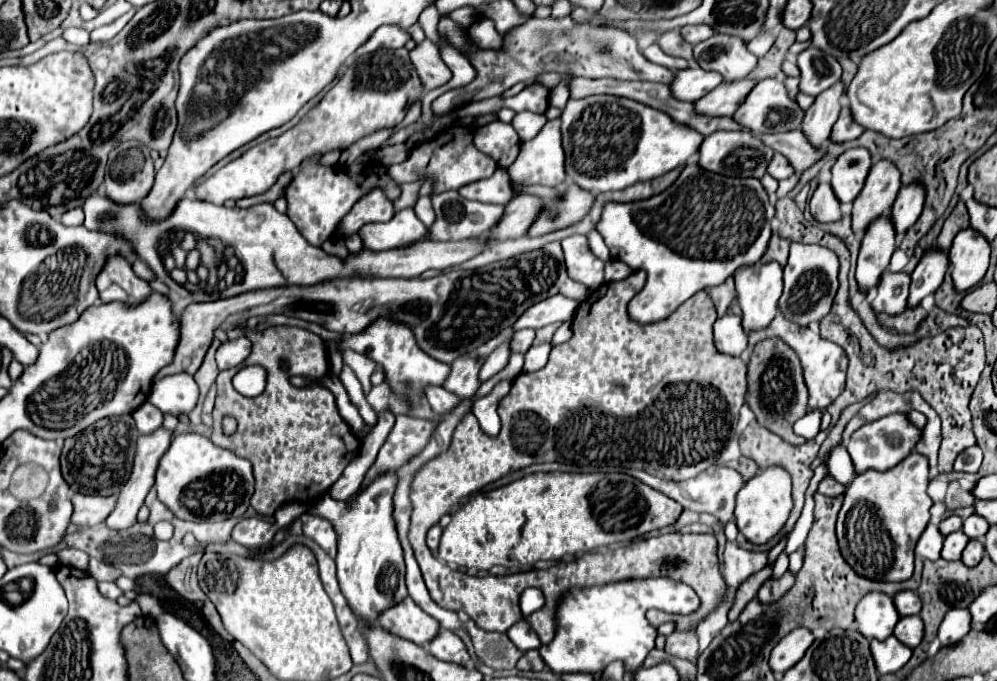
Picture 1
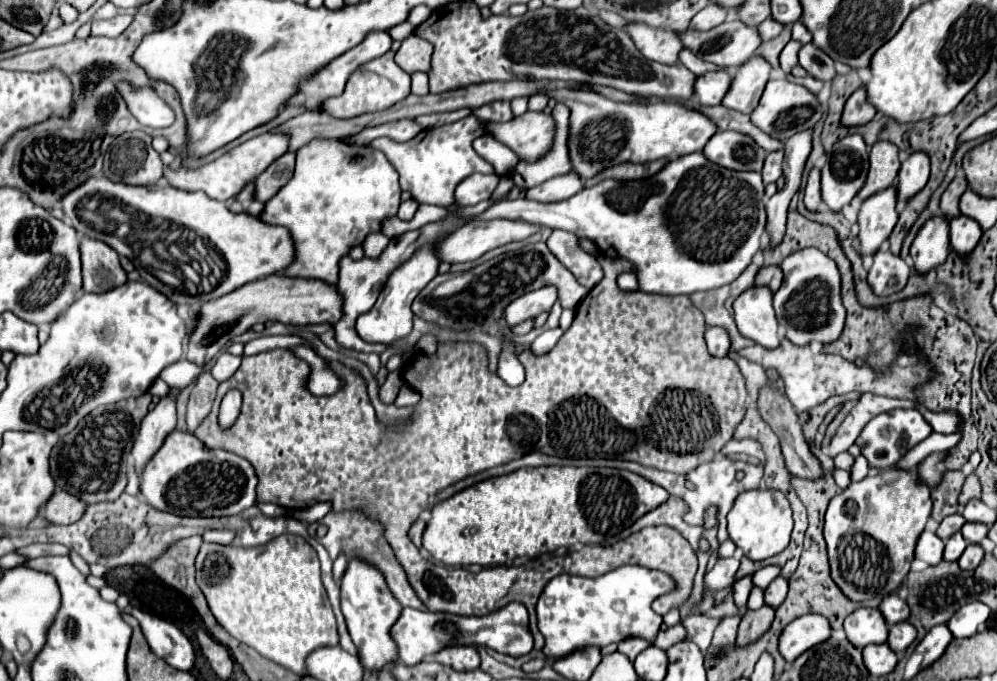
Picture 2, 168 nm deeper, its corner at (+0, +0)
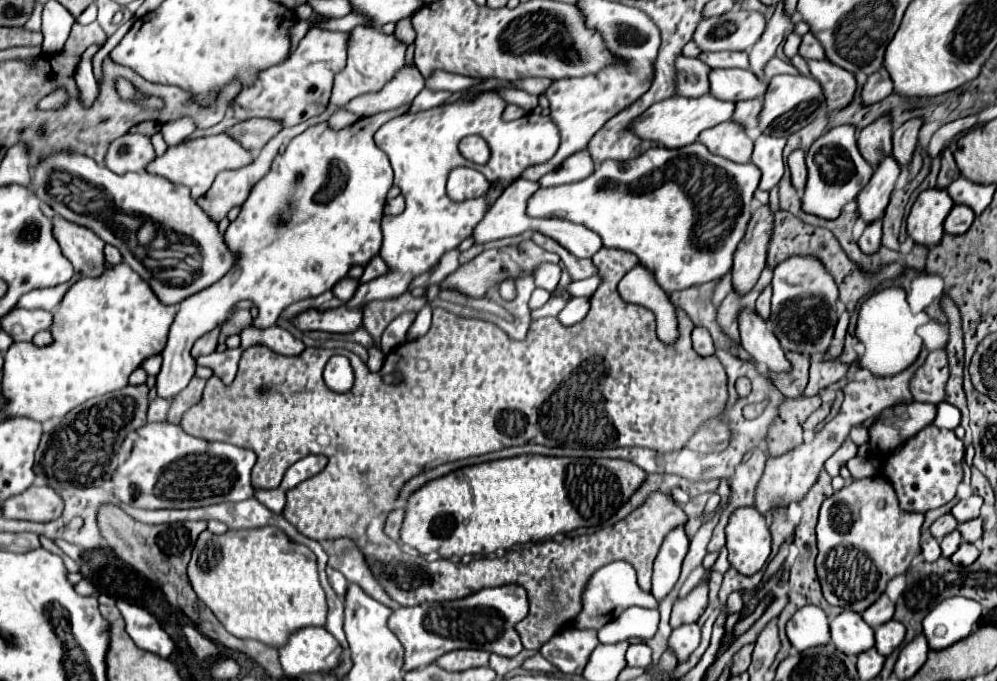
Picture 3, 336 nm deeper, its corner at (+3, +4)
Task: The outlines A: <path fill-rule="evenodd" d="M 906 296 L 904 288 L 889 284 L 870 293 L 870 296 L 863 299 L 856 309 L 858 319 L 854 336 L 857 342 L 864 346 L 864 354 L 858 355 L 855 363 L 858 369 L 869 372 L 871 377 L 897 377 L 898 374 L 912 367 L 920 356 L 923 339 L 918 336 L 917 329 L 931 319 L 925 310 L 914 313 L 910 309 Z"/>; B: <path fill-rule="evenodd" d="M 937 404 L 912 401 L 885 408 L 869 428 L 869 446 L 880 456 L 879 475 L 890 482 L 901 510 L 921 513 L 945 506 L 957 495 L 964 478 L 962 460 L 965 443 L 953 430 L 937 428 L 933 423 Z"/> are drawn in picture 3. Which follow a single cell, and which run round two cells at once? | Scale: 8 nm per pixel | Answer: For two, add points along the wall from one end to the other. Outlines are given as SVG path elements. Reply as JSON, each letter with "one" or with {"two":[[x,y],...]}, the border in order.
{"A":"one","B":{"two":[[932,423],[925,425],[902,443],[880,456]]}}

